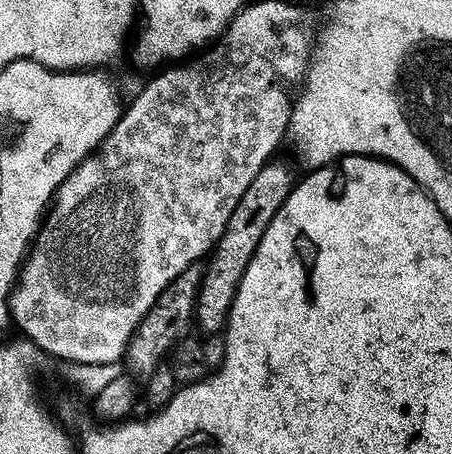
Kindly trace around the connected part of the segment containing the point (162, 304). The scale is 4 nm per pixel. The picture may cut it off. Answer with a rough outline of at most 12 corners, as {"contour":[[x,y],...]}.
{"contour":[[203,266],[184,267],[136,327],[125,372],[150,377],[191,336]]}

